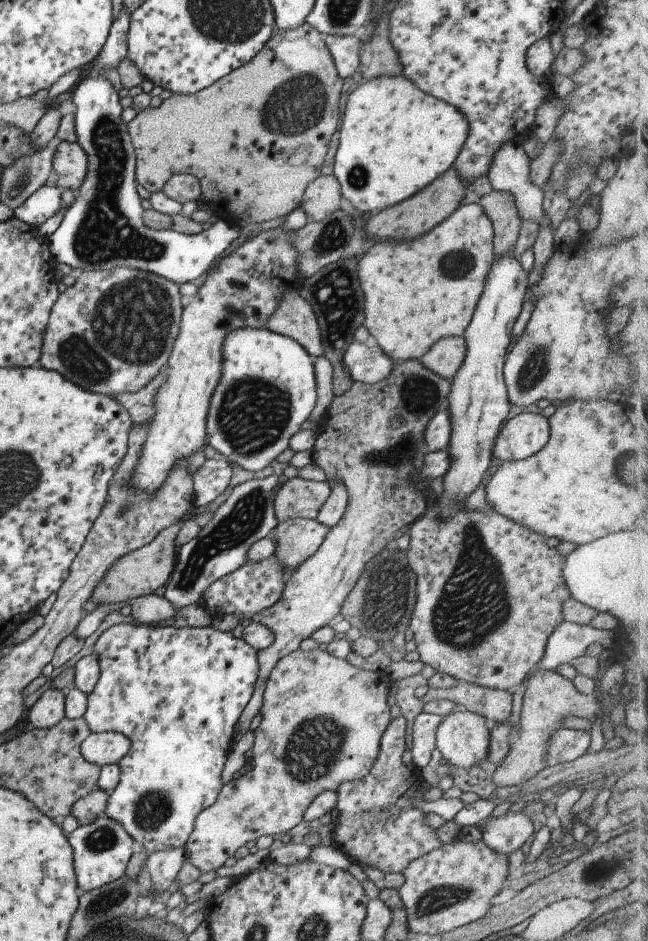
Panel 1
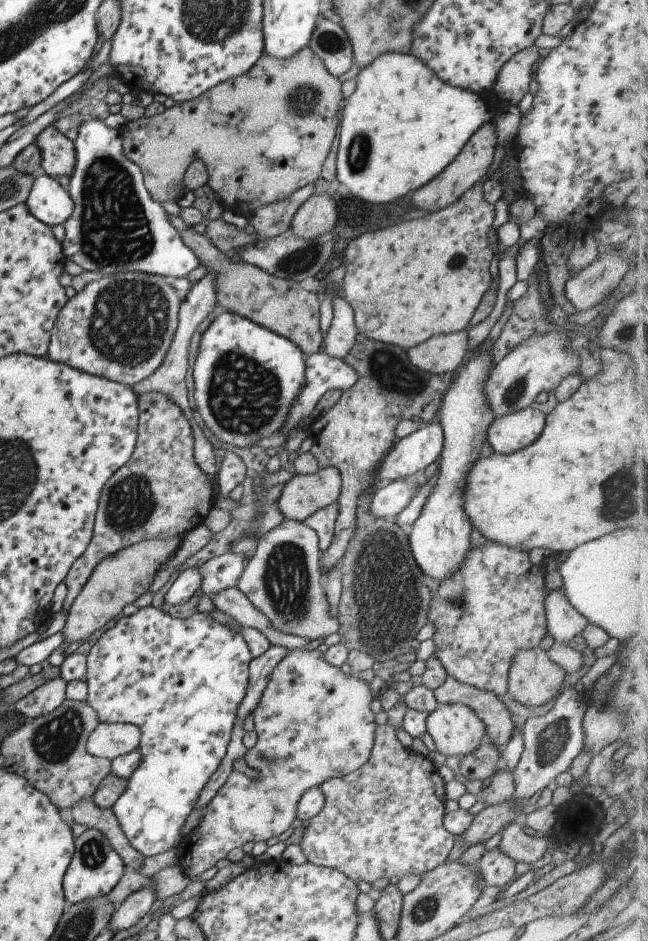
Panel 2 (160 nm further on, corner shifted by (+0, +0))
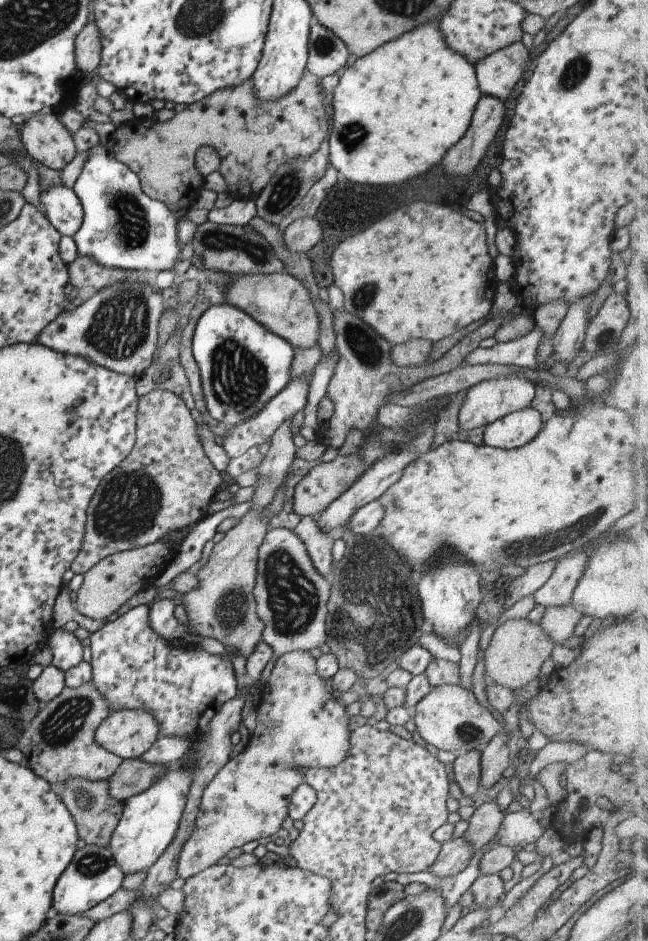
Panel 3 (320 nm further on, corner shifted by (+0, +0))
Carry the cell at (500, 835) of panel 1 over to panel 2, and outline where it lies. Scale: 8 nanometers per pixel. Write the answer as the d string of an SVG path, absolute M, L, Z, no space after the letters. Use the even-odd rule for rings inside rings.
M497 846L490 851L484 852L478 861L479 874L483 878L486 887L506 888L515 879L515 862L499 852Z

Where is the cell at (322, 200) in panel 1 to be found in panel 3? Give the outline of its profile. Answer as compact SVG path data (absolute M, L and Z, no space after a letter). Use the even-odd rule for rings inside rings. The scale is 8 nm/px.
M314 216L298 218L284 228L282 239L288 251L304 256L321 240L321 228Z

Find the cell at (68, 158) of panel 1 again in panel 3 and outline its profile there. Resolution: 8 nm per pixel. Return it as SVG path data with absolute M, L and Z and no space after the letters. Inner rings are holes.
M49 110L30 115L22 122L21 144L32 160L40 165L65 168L77 153L69 134Z

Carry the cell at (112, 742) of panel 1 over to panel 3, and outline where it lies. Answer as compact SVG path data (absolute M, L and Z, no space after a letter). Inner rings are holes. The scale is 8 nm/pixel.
M109 711L95 731L96 743L121 759L137 759L157 740L156 718L147 711Z

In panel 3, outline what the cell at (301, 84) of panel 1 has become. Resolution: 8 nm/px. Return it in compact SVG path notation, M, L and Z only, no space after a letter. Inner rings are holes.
M305 68L294 89L279 100L261 103L252 93L253 86L249 78L234 87L219 89L197 102L188 104L187 108L175 113L168 121L160 123L154 119L133 118L119 125L108 136L111 155L138 176L141 190L150 199L163 203L176 217L187 211L202 189L203 178L194 163L195 151L201 145L212 146L218 152L218 171L226 184L225 191L232 198L255 198L267 184L276 166L288 158L311 154L327 137L329 117L322 106L327 95L320 90L319 79Z

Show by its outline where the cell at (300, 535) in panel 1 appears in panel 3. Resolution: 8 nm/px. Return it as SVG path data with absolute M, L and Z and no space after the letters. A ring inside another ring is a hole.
M284 528L268 529L258 546L256 575L253 588L255 612L264 624L261 633L262 642L272 648L275 656L300 650L308 651L320 647L326 640L324 620L327 612L329 581L314 569L309 560L302 540L293 532Z

